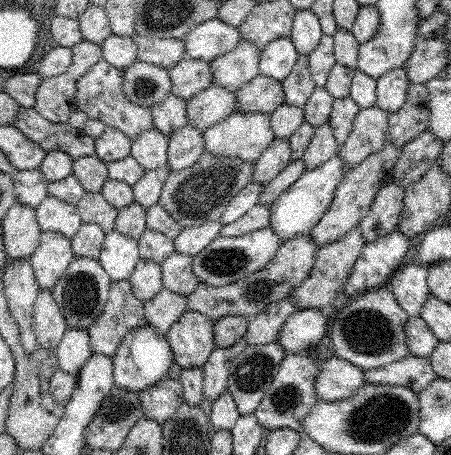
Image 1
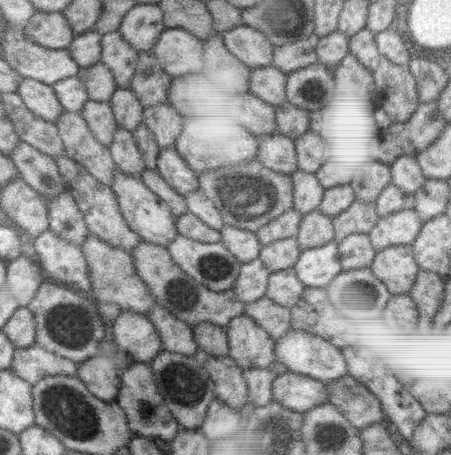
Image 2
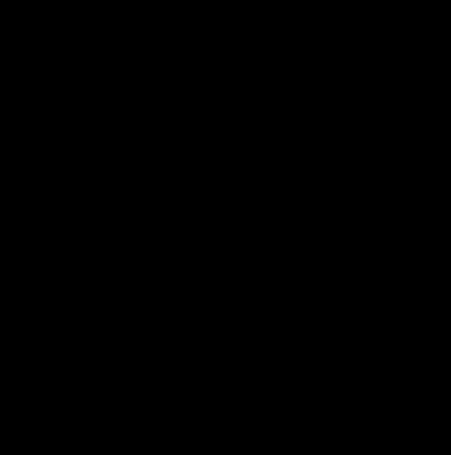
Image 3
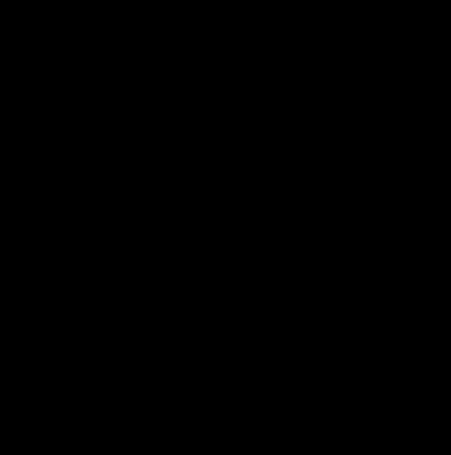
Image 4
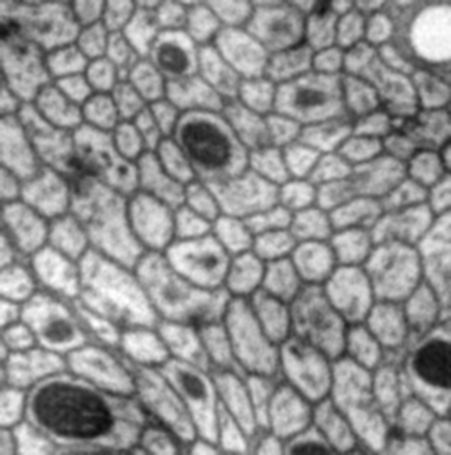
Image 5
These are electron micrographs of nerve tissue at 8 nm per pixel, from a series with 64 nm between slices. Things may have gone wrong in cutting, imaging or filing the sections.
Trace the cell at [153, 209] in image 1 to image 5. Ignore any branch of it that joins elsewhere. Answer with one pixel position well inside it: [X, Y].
[277, 219]

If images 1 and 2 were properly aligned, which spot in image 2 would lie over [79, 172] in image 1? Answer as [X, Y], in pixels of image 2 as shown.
[381, 178]

